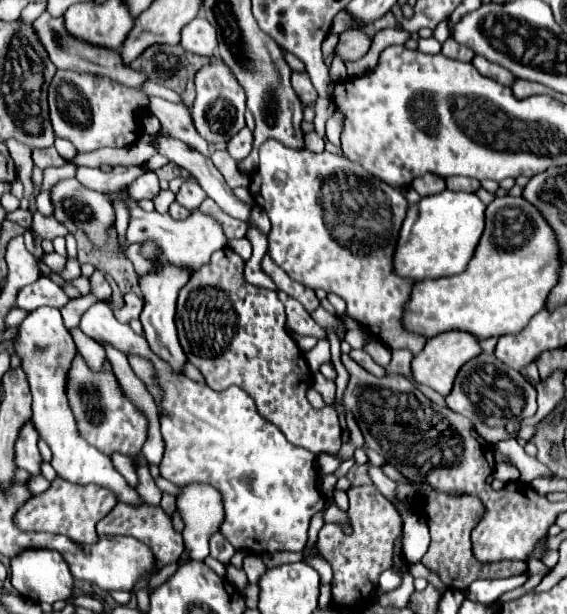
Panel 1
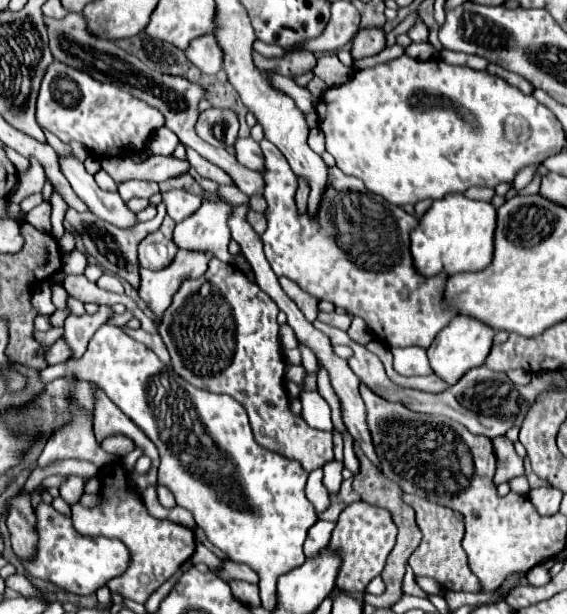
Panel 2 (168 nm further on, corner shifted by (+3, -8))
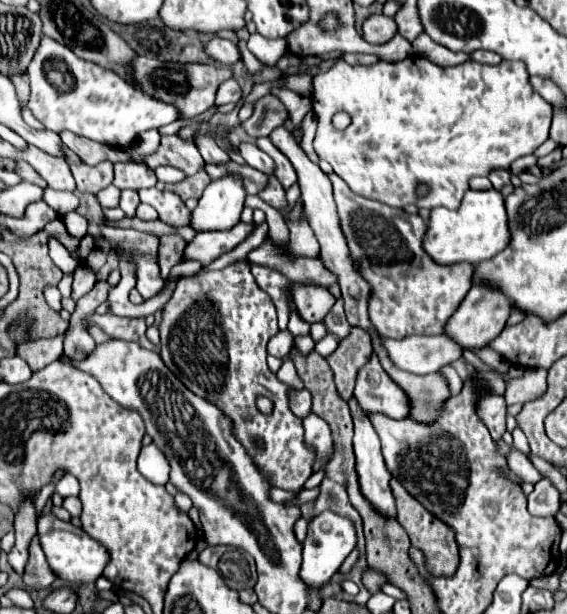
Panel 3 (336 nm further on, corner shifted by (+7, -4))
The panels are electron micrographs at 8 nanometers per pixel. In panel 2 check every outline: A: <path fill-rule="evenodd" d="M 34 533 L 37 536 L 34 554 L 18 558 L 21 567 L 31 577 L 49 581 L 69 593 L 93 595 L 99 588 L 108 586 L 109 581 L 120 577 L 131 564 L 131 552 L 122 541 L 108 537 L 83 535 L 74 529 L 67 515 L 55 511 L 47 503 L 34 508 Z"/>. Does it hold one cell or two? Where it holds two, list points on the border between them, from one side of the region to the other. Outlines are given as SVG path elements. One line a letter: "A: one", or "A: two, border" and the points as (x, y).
A: one

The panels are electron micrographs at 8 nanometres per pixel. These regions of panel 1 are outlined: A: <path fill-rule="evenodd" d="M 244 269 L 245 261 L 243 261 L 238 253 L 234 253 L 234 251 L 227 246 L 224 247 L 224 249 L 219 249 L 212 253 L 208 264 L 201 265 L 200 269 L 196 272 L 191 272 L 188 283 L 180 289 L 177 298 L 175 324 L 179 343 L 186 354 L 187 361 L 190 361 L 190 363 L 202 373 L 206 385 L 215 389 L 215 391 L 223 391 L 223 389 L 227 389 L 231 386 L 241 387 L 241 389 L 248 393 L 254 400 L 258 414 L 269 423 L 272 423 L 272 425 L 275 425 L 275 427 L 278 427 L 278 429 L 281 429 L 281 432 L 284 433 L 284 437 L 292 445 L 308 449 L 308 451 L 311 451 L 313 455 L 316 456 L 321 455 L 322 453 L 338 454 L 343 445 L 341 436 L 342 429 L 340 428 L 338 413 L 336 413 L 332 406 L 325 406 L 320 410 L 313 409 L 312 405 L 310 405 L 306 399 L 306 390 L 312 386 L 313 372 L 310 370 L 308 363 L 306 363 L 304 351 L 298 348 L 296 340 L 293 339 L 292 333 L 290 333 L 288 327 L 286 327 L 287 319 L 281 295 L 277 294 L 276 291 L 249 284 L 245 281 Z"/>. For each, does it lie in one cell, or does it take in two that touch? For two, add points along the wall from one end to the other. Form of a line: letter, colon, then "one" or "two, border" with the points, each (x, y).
A: one

